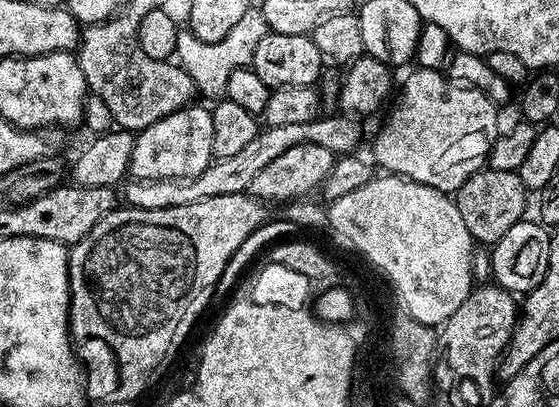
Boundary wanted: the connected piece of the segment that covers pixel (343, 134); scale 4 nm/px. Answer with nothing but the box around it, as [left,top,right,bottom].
[123,115,361,211]

